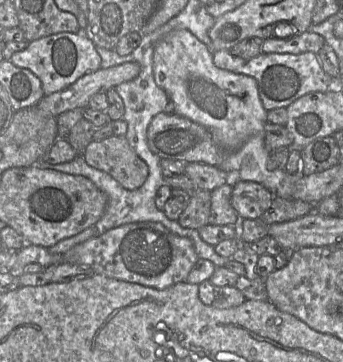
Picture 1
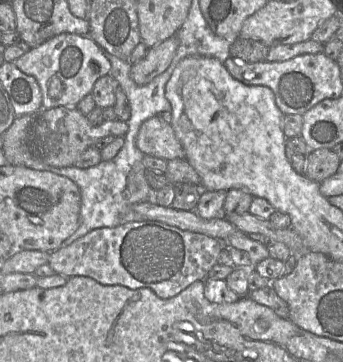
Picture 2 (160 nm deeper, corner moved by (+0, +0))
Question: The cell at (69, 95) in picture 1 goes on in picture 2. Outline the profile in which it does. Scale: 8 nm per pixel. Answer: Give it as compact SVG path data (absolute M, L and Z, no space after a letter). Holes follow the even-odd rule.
M176 35L150 47L146 55L131 65L130 76L138 85L151 82L171 64L179 46Z

